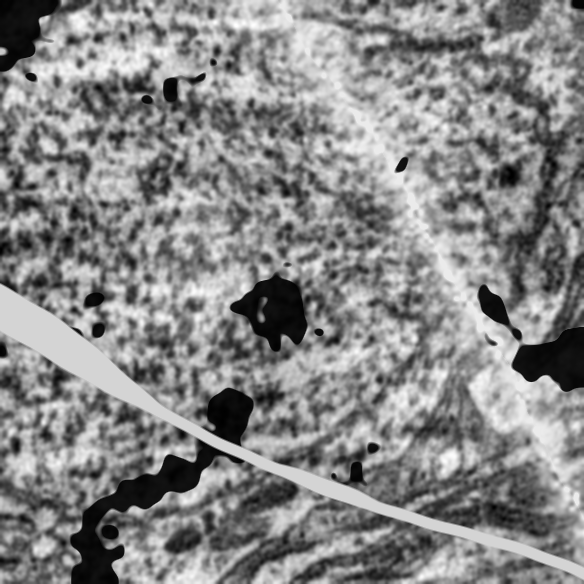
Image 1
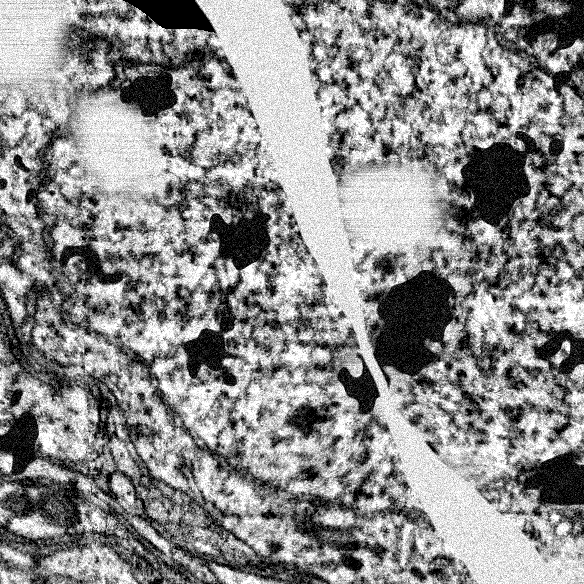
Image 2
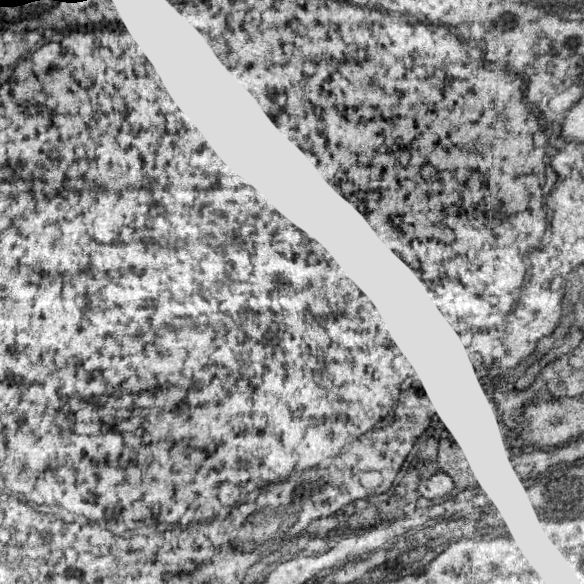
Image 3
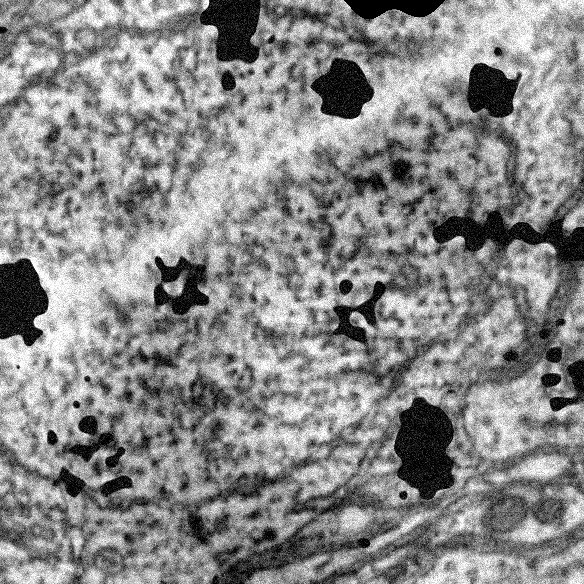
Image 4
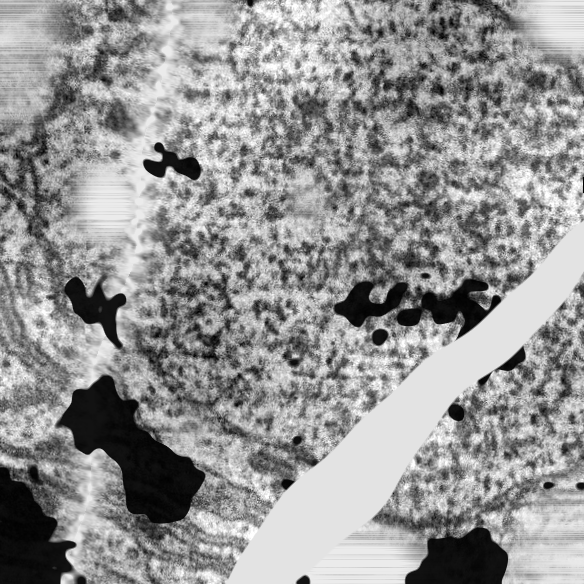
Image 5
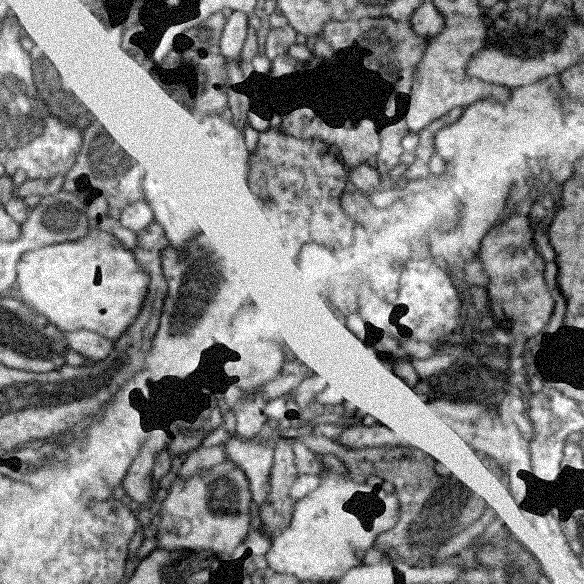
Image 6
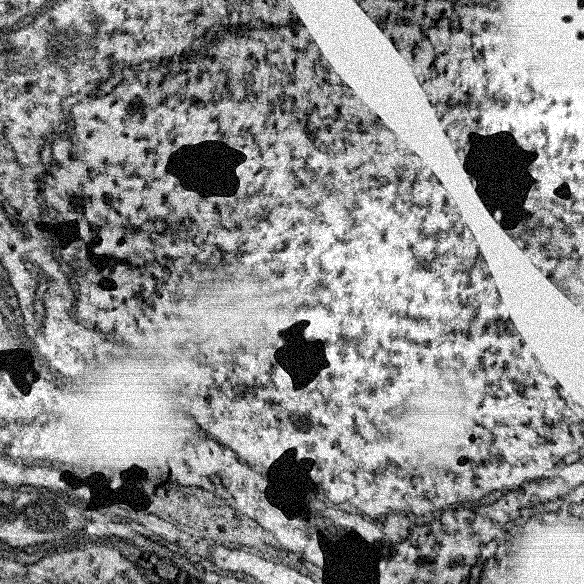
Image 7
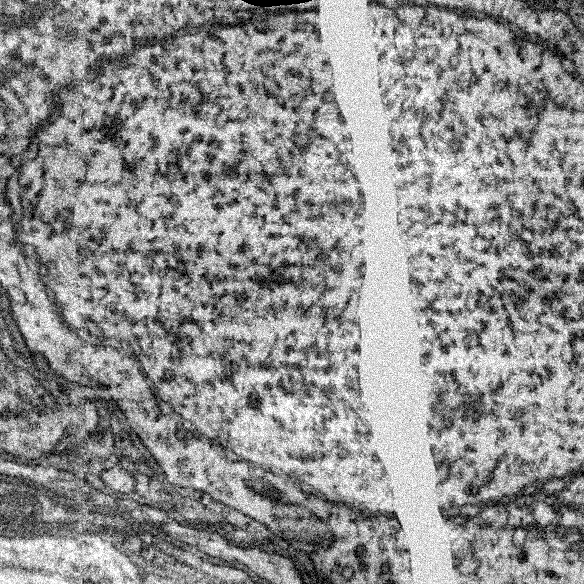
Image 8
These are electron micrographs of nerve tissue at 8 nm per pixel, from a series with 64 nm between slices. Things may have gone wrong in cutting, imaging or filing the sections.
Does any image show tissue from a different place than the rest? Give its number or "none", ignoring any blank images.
6

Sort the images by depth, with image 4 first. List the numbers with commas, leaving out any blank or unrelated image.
4, 2, 7, 1, 5, 8, 3

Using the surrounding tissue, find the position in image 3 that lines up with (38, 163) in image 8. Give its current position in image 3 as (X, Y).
(527, 154)

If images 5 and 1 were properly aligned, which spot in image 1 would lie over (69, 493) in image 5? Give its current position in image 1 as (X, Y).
(503, 482)

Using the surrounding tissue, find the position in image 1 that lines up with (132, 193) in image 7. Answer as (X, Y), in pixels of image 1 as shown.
(448, 166)

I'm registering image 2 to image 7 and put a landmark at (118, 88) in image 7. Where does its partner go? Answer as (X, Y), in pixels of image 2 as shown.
(114, 86)

